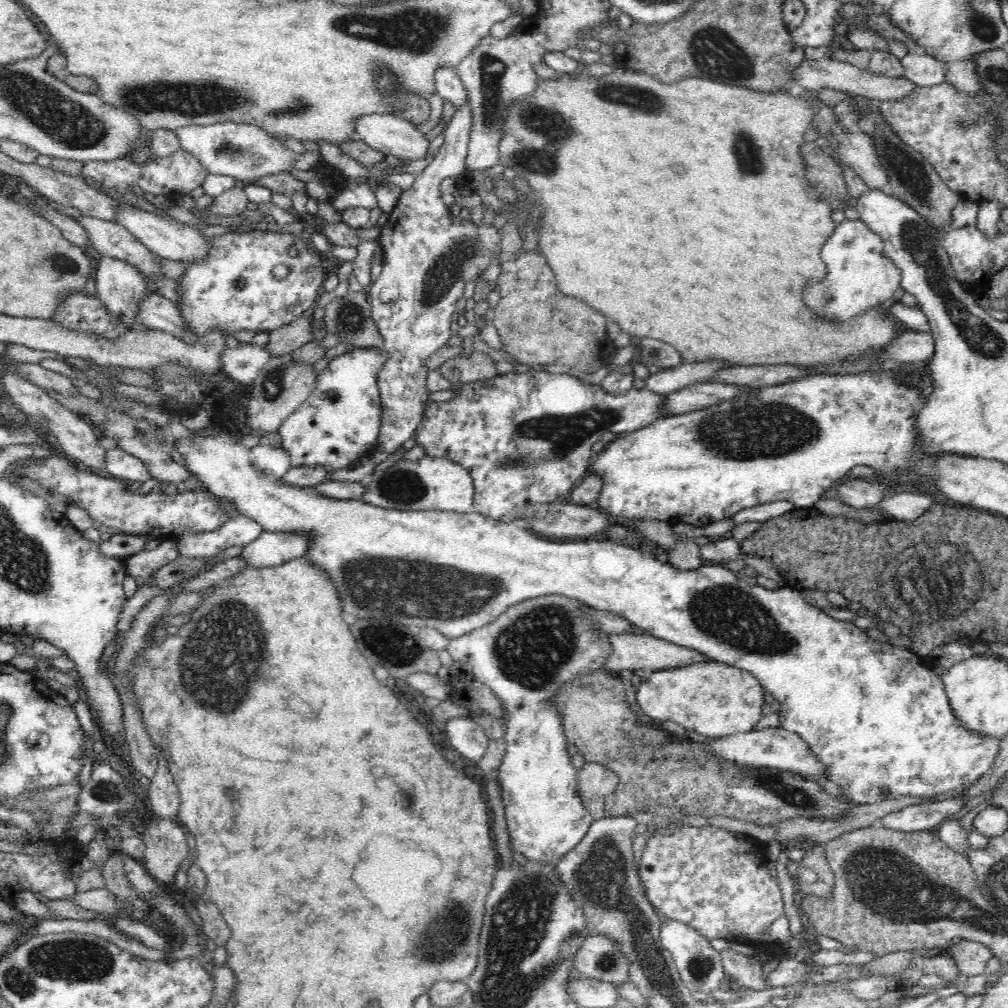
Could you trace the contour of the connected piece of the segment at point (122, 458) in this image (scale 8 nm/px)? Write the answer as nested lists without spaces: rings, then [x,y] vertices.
[[[118,447],[106,450],[104,474],[124,482],[146,482],[153,477],[140,459]]]

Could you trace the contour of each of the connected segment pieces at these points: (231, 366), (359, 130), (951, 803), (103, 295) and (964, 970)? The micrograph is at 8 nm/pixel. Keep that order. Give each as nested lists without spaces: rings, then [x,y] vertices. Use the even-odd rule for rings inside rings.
[[[242,344],[240,348],[228,348],[224,352],[224,373],[230,380],[243,385],[253,386],[258,380],[262,368],[271,360],[265,346]]]
[[[392,113],[386,114],[364,114],[352,120],[354,123],[357,140],[364,141],[368,146],[379,150],[384,155],[390,155],[401,160],[410,158],[410,160],[418,160],[424,158],[428,152],[428,140],[424,138],[422,132],[418,132],[416,125],[412,124],[402,117],[397,117]]]
[[[956,799],[906,806],[884,816],[875,826],[906,833],[935,831],[949,815],[958,812],[962,806],[964,803]]]
[[[102,256],[94,276],[97,295],[110,314],[135,328],[132,322],[136,308],[148,292],[141,270],[124,260]]]
[[[961,939],[958,944],[945,951],[956,960],[961,974],[967,977],[982,975],[988,962],[994,958],[994,954],[988,946],[966,939]]]

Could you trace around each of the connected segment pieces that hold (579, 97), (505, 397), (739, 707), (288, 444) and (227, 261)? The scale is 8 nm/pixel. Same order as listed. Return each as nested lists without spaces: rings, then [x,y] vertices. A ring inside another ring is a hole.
[[[627,67],[614,68],[611,73],[601,76],[558,72],[556,79],[539,77],[534,92],[528,98],[516,102],[510,100],[510,106],[506,106],[500,128],[502,137],[498,144],[497,164],[511,168],[514,178],[527,182],[529,196],[532,196],[532,192],[540,194],[540,202],[544,202],[544,214],[540,214],[536,226],[536,251],[546,257],[558,280],[557,287],[568,296],[576,296],[586,304],[594,304],[590,308],[602,312],[606,318],[619,324],[628,335],[641,339],[653,338],[670,344],[680,352],[683,361],[690,363],[716,359],[730,365],[800,364],[808,371],[818,371],[824,375],[857,374],[860,371],[886,368],[886,365],[881,364],[845,362],[845,359],[850,359],[854,363],[861,355],[886,347],[904,330],[902,324],[885,314],[885,306],[867,310],[866,314],[862,313],[862,316],[856,318],[854,324],[838,326],[816,318],[802,302],[802,286],[810,284],[810,280],[822,280],[826,276],[826,266],[821,257],[822,244],[832,236],[837,226],[830,217],[832,207],[820,200],[818,192],[804,179],[804,159],[798,153],[800,144],[804,142],[804,132],[814,114],[816,109],[806,101],[806,97],[794,97],[786,91],[764,93],[696,77],[682,78],[670,86],[662,84],[649,74]],[[672,164],[686,166],[686,174],[676,176],[670,170]]]
[[[512,371],[500,376],[495,375],[489,380],[478,380],[478,382],[455,386],[453,392],[455,396],[447,402],[430,402],[424,406],[422,421],[418,424],[418,428],[414,430],[412,438],[416,445],[422,445],[424,447],[426,457],[442,457],[462,465],[471,475],[474,482],[473,511],[505,523],[521,523],[525,517],[525,512],[535,504],[548,504],[556,500],[566,499],[568,493],[576,488],[576,486],[580,486],[588,475],[592,446],[599,440],[602,440],[602,436],[606,432],[614,432],[621,435],[644,428],[658,420],[662,420],[662,418],[670,418],[672,416],[666,411],[666,400],[668,400],[668,396],[657,394],[647,388],[632,388],[624,396],[615,396],[614,394],[608,394],[601,385],[584,384],[578,378],[568,376],[568,374],[550,374],[547,371],[526,371],[524,374],[515,374]]]
[[[707,659],[694,664],[684,664],[678,668],[662,668],[662,670],[653,671],[645,685],[637,688],[637,704],[640,705],[644,714],[655,721],[663,723],[671,720],[682,726],[685,731],[693,730],[707,737],[720,738],[753,731],[752,728],[763,717],[764,687],[748,671]]]
[[[378,347],[358,348],[336,356],[317,376],[316,388],[308,399],[286,419],[279,428],[283,443],[281,448],[291,456],[291,468],[324,468],[327,475],[349,468],[364,457],[371,456],[381,429],[381,403],[377,377],[388,359],[387,353]]]
[[[252,229],[243,232],[231,231],[219,236],[213,236],[212,238],[208,238],[208,243],[210,243],[210,250],[208,250],[208,254],[206,254],[206,258],[198,258],[198,260],[186,260],[184,262],[184,271],[182,272],[180,278],[176,279],[176,295],[178,295],[178,300],[174,300],[174,305],[178,307],[178,311],[180,311],[180,317],[182,317],[182,321],[188,325],[188,329],[191,330],[191,334],[193,336],[197,336],[197,338],[208,336],[208,334],[212,334],[212,332],[221,332],[223,336],[226,337],[234,337],[236,333],[239,331],[253,331],[254,333],[267,333],[269,334],[272,330],[280,328],[281,326],[290,324],[295,320],[298,320],[298,317],[302,315],[306,315],[310,313],[311,309],[314,306],[315,299],[317,294],[322,291],[322,286],[324,280],[324,268],[322,267],[322,261],[320,260],[320,252],[314,249],[314,253],[310,253],[308,249],[306,249],[305,240],[296,237],[295,234],[289,232],[272,232],[272,231],[260,231],[258,229]],[[294,247],[296,250],[296,255],[290,255],[289,248]],[[280,264],[287,266],[289,268],[289,273],[285,278],[278,279],[274,277],[274,268],[276,266],[280,266]]]

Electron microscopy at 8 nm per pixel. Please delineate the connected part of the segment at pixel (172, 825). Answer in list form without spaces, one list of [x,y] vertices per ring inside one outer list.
[[[150,817],[148,827],[140,835],[145,845],[145,854],[142,864],[150,875],[160,885],[169,885],[175,882],[180,865],[188,859],[190,848],[187,846],[186,835],[177,821]]]

